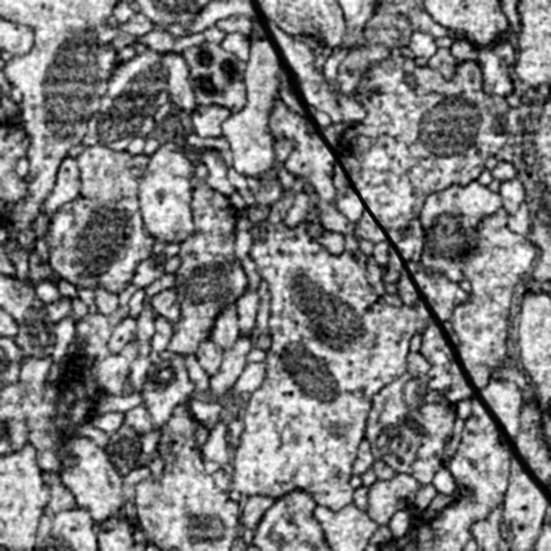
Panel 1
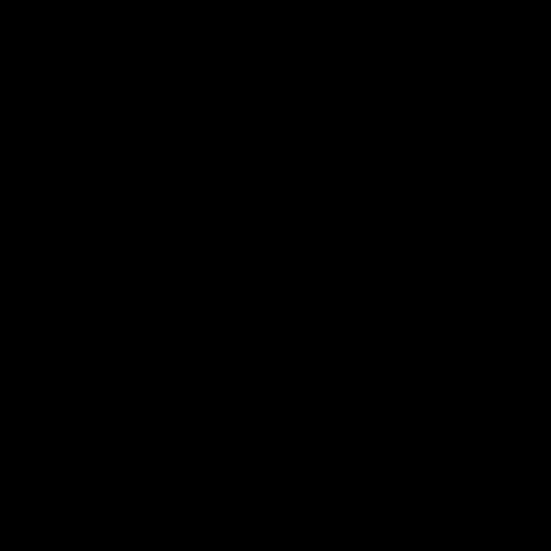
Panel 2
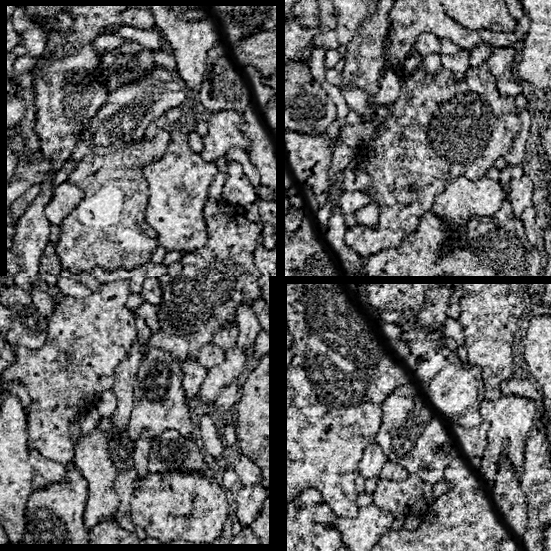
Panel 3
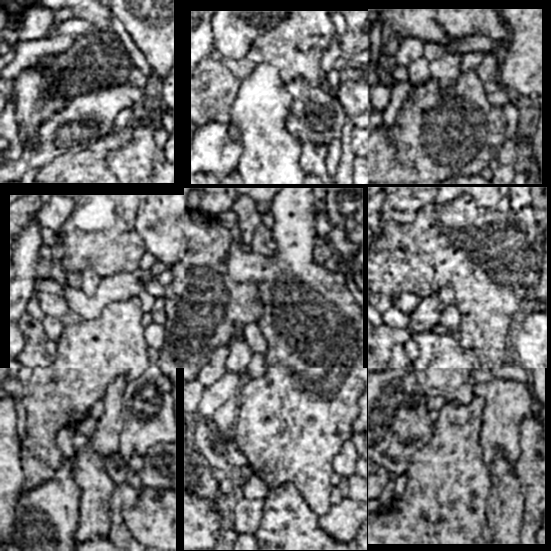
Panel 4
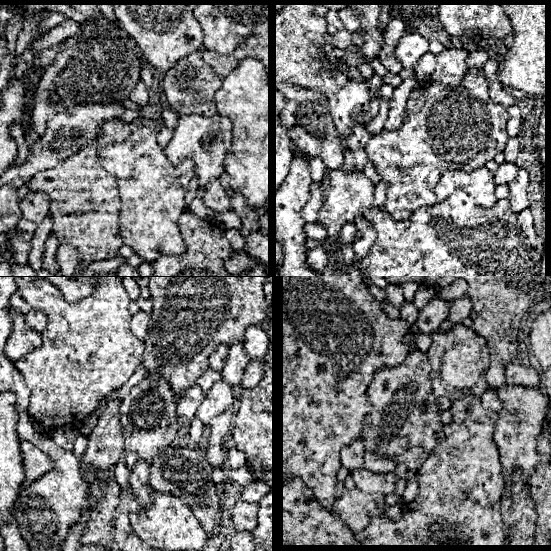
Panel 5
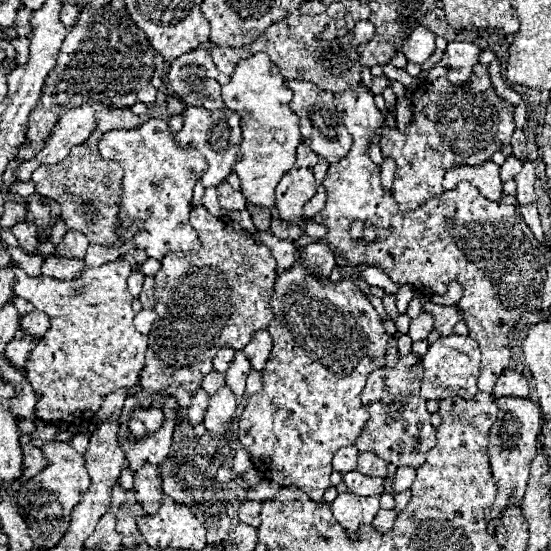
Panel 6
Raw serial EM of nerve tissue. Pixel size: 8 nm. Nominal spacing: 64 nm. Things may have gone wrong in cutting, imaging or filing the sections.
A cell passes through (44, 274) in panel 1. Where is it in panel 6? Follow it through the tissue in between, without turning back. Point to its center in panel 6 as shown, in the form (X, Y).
(26, 232)

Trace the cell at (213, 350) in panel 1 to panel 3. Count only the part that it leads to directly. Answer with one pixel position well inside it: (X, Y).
(210, 356)

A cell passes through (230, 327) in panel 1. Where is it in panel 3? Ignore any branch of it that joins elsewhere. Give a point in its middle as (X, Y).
(226, 338)

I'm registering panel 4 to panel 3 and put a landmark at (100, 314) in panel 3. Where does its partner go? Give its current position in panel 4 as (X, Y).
(109, 336)

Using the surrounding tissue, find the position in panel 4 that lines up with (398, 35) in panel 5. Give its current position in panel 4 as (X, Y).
(394, 39)

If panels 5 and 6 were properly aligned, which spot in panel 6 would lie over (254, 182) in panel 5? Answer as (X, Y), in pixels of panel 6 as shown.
(262, 178)

